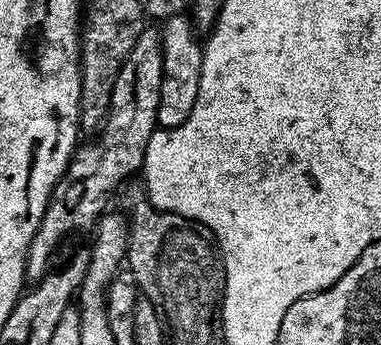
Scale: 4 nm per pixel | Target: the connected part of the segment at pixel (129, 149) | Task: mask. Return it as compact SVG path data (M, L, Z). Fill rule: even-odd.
M146 25L144 32L135 40L135 48L131 48L131 56L119 68L119 76L115 76L115 89L111 91L109 97L109 115L105 118L105 124L101 127L95 140L90 146L78 145L73 159L69 162L65 174L57 181L57 187L53 190L53 195L49 198L47 208L43 212L43 220L31 240L31 248L25 253L25 278L30 283L36 284L46 274L51 259L56 255L59 247L66 241L65 238L72 230L77 230L80 226L96 227L101 221L102 214L106 213L109 197L113 194L113 189L120 182L128 183L133 173L140 171L145 165L147 156L147 140L151 140L154 130L158 129L157 113L159 112L159 92L165 79L165 69L163 68L163 48L161 47L161 31L156 25Z

